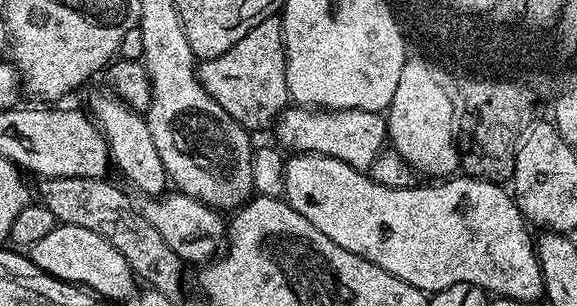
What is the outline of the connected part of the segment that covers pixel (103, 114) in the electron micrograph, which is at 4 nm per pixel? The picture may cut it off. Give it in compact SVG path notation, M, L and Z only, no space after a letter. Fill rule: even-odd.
M112 91L94 94L89 99L86 109L108 142L111 162L115 168L117 165L124 172L125 179L146 196L159 197L167 194L170 189L168 172L158 155L158 147L154 147L147 120Z

